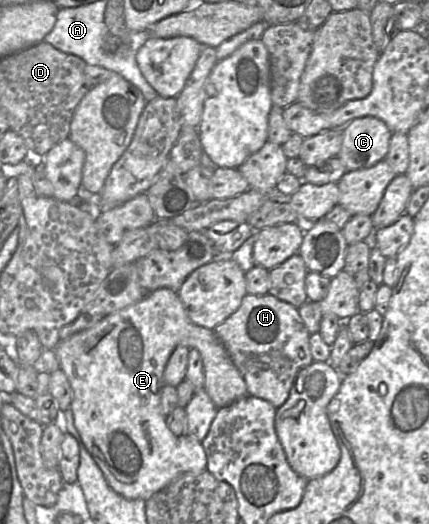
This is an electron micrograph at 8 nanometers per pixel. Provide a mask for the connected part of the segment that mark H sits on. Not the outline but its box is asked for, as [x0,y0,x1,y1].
[214,293,312,407]

